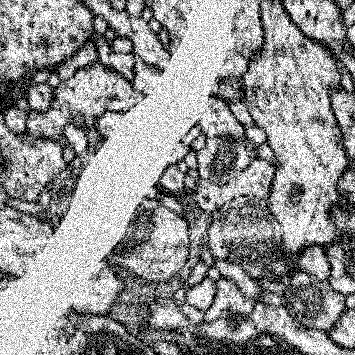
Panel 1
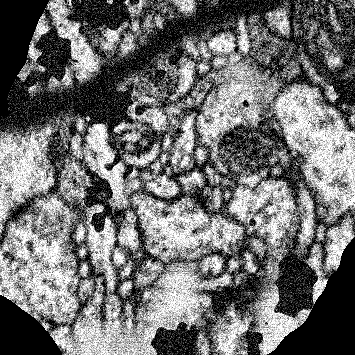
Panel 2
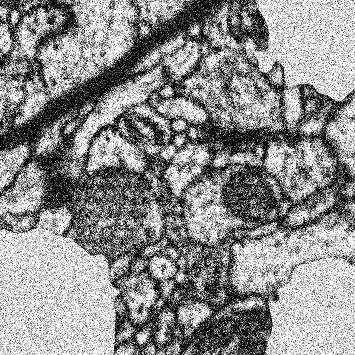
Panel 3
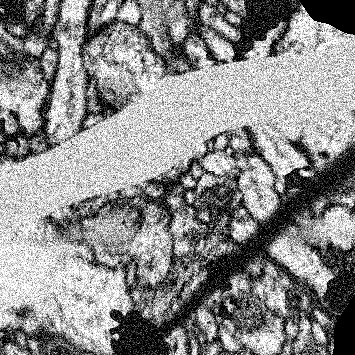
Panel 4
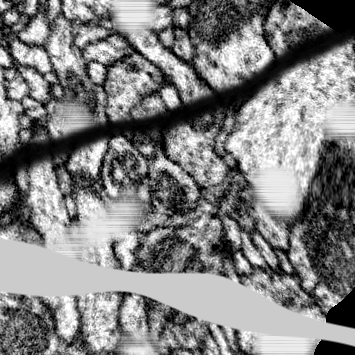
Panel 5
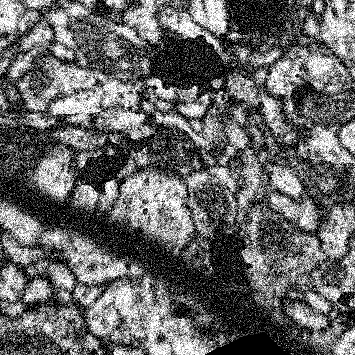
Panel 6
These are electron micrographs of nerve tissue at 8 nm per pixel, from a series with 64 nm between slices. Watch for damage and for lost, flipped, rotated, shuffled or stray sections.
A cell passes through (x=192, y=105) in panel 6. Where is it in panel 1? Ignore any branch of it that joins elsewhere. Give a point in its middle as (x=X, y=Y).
(x=109, y=125)

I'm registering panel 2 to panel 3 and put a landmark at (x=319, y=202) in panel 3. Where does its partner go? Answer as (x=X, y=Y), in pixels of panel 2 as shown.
(x=299, y=193)

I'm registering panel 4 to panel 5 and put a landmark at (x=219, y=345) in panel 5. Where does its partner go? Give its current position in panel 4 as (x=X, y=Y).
(x=201, y=333)

